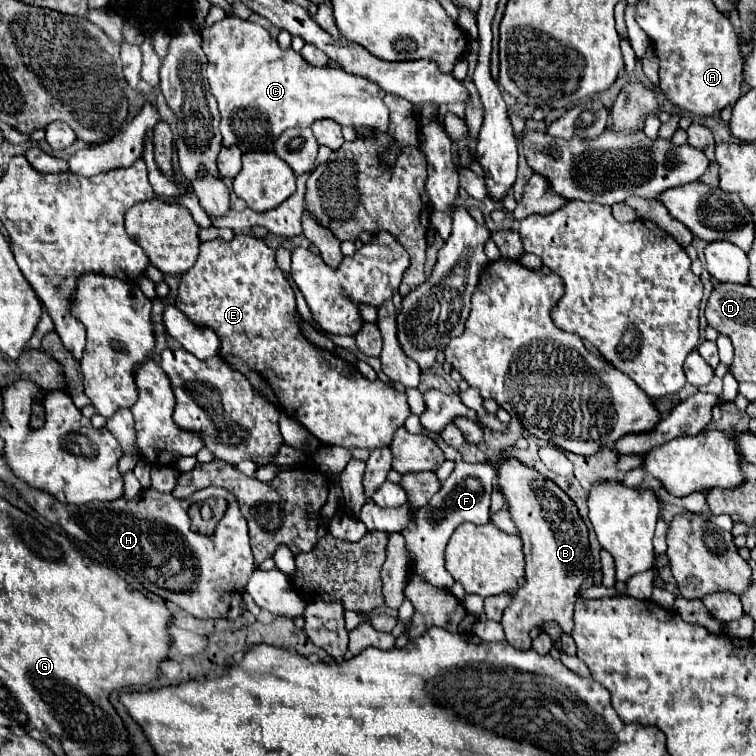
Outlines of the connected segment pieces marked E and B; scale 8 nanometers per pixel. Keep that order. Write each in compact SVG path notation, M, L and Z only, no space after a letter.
M236 234L230 242L224 242L222 238L202 242L196 264L182 276L176 306L192 322L216 330L222 340L222 358L238 372L244 372L258 394L276 404L290 418L298 420L312 436L320 440L320 444L362 448L372 452L376 448L390 446L396 430L402 428L410 416L410 406L402 390L396 390L380 380L366 380L354 368L354 364L346 364L346 360L334 352L318 350L298 332L298 326L294 324L294 290L284 278L282 270L276 266L274 250L268 248L260 238Z
M508 458L498 468L496 484L510 508L510 516L526 550L526 582L512 596L500 624L506 642L518 650L528 650L530 630L546 620L558 622L566 634L572 632L576 594L592 572L594 558L590 554L588 528L580 518L576 504L554 480L524 466L518 458Z

